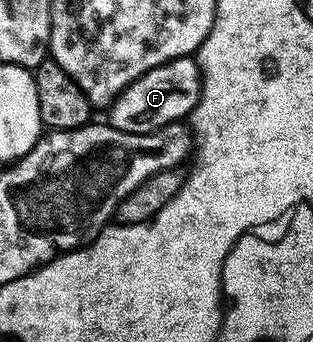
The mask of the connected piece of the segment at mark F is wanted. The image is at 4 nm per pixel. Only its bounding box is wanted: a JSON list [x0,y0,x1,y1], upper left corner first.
[106,56,200,134]

